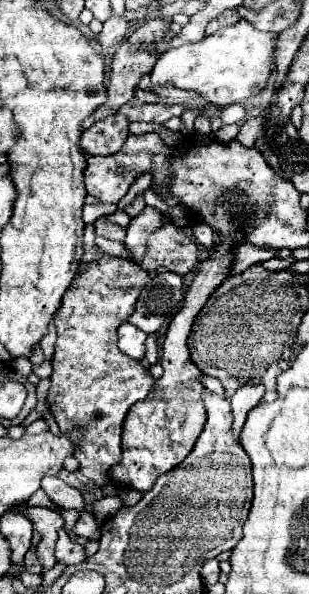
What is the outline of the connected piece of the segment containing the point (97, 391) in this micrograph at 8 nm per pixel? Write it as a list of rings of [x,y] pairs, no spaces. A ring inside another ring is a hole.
[[[121,257],[95,259],[79,269],[71,287],[63,295],[63,305],[59,307],[53,319],[57,327],[57,343],[51,361],[53,373],[51,373],[51,387],[47,391],[47,405],[63,433],[71,433],[73,429],[83,431],[83,439],[79,441],[75,459],[79,461],[79,471],[99,487],[109,481],[107,471],[121,459],[121,427],[129,407],[145,399],[155,383],[149,369],[145,369],[139,361],[131,359],[119,349],[117,335],[119,325],[125,323],[135,311],[137,297],[147,283],[149,273],[141,269],[137,263],[131,263],[129,259]]]

